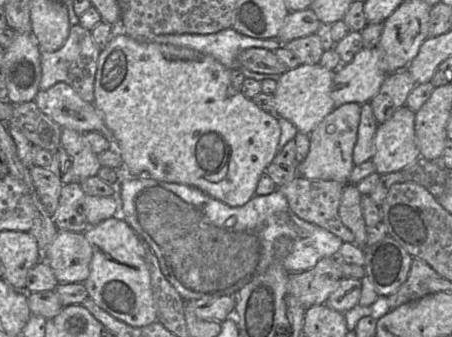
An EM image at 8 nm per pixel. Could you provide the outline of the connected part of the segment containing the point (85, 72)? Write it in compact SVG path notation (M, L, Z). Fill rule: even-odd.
M80 24L70 27L69 36L64 45L54 51L40 51L41 80L39 89L47 90L58 82L70 85L85 101L94 102L94 80L97 71L100 50L95 44L91 31Z

